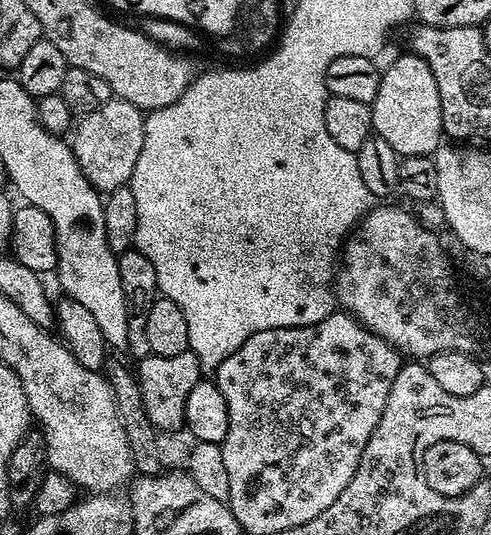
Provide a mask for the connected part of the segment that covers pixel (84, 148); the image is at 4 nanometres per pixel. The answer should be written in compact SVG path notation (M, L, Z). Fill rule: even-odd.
M114 98L76 121L71 139L73 157L79 162L79 170L83 170L87 182L98 192L108 194L128 185L135 162L139 162L139 150L143 150L145 117L146 113L131 106L131 102Z

